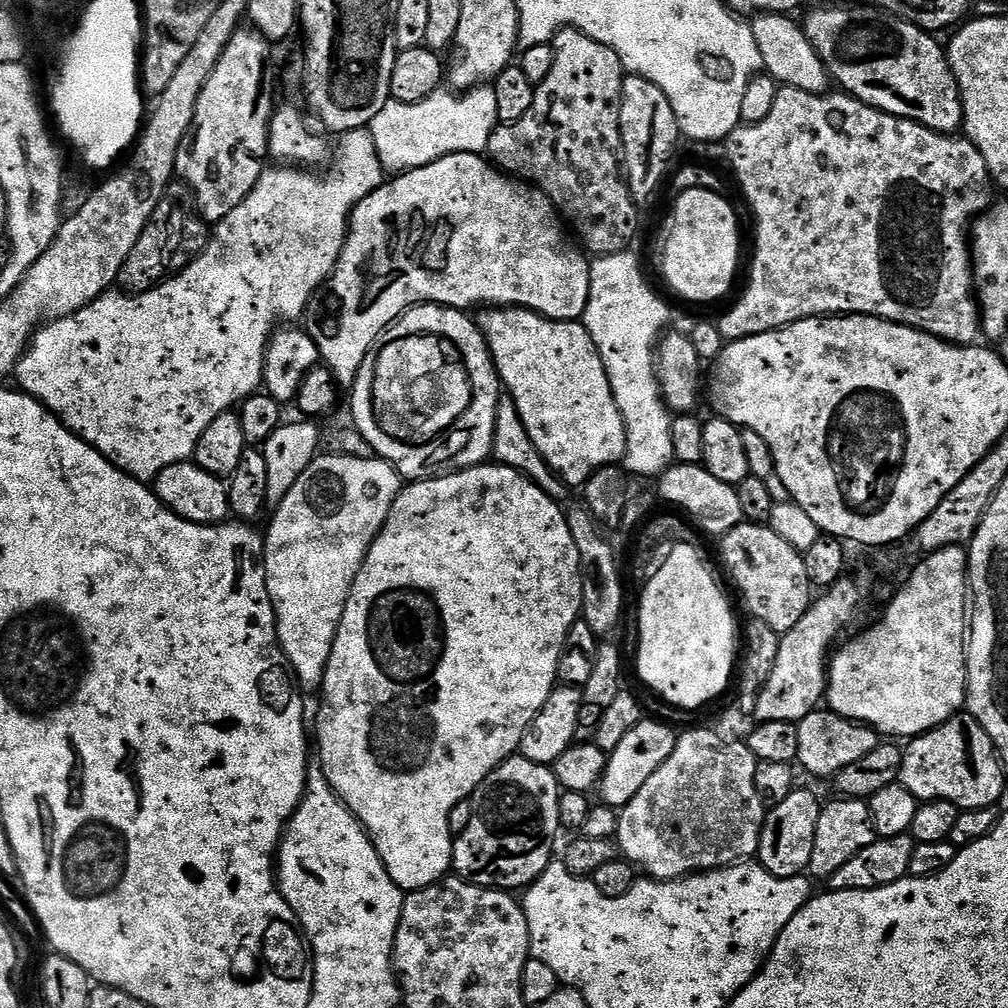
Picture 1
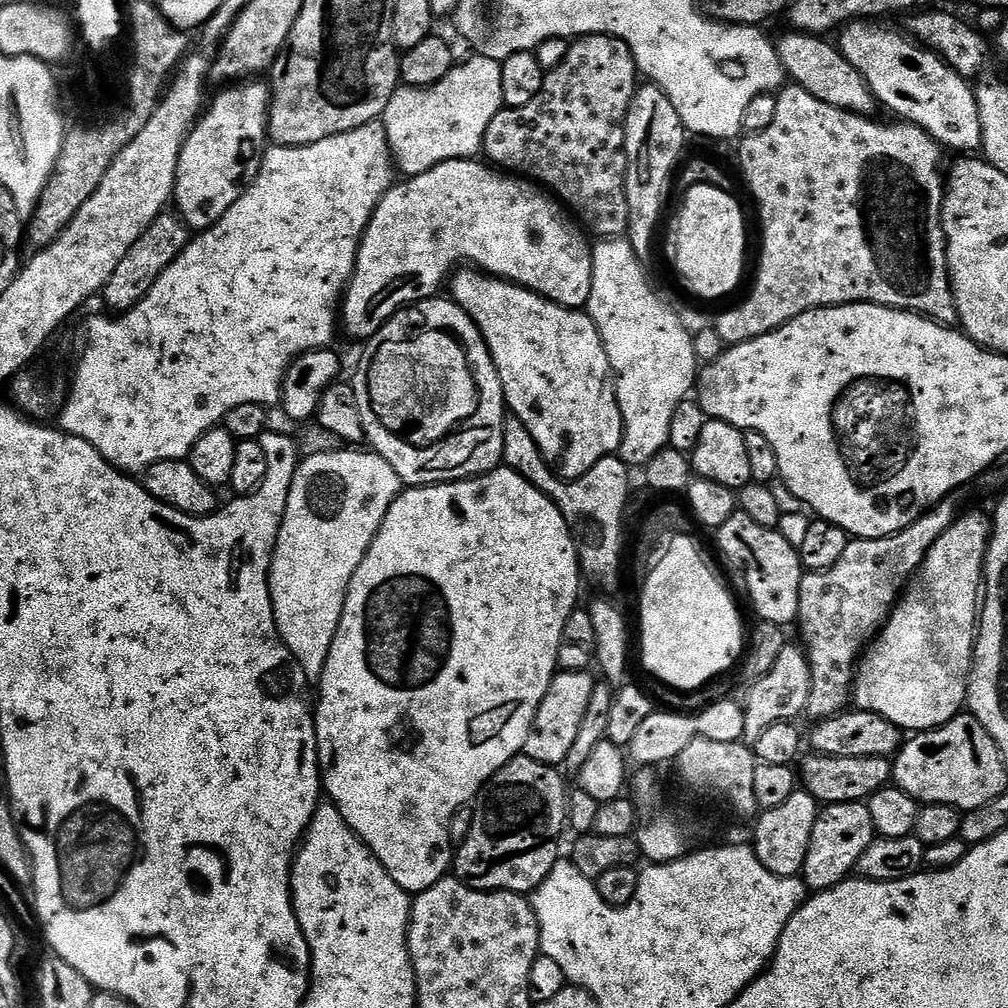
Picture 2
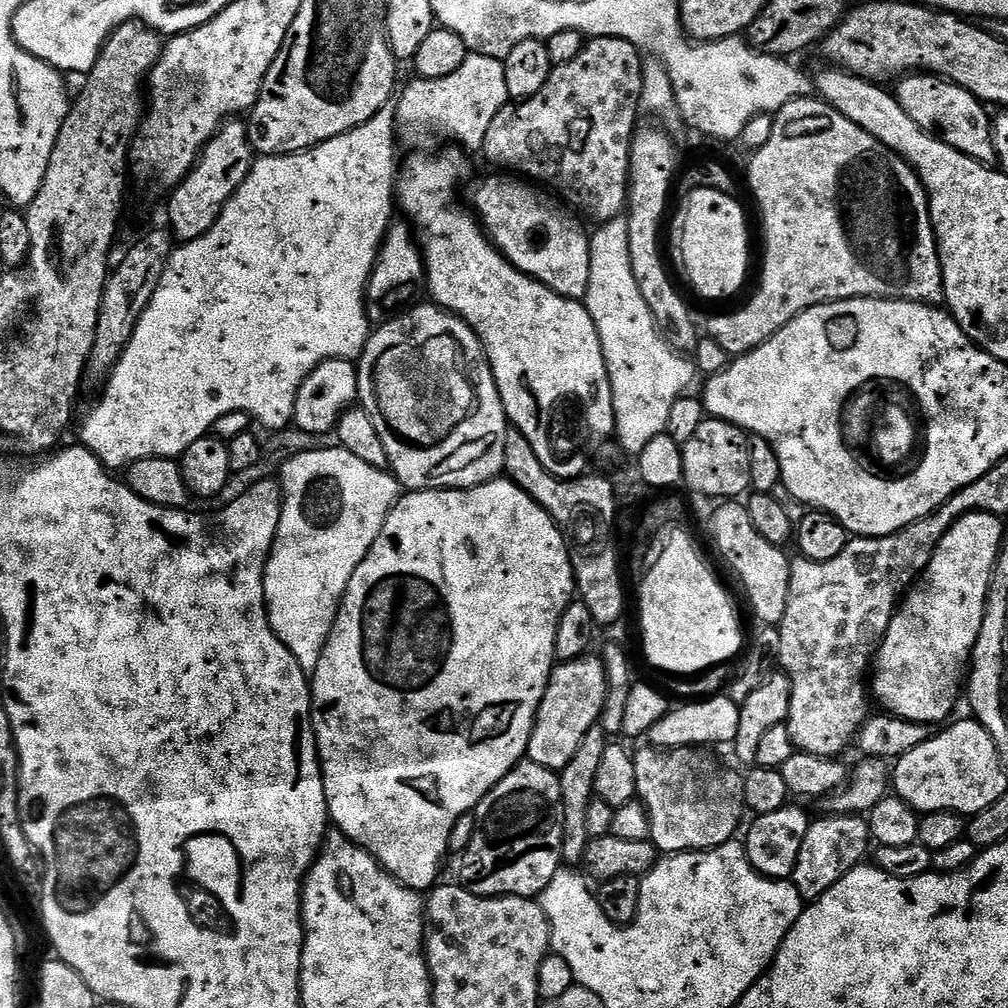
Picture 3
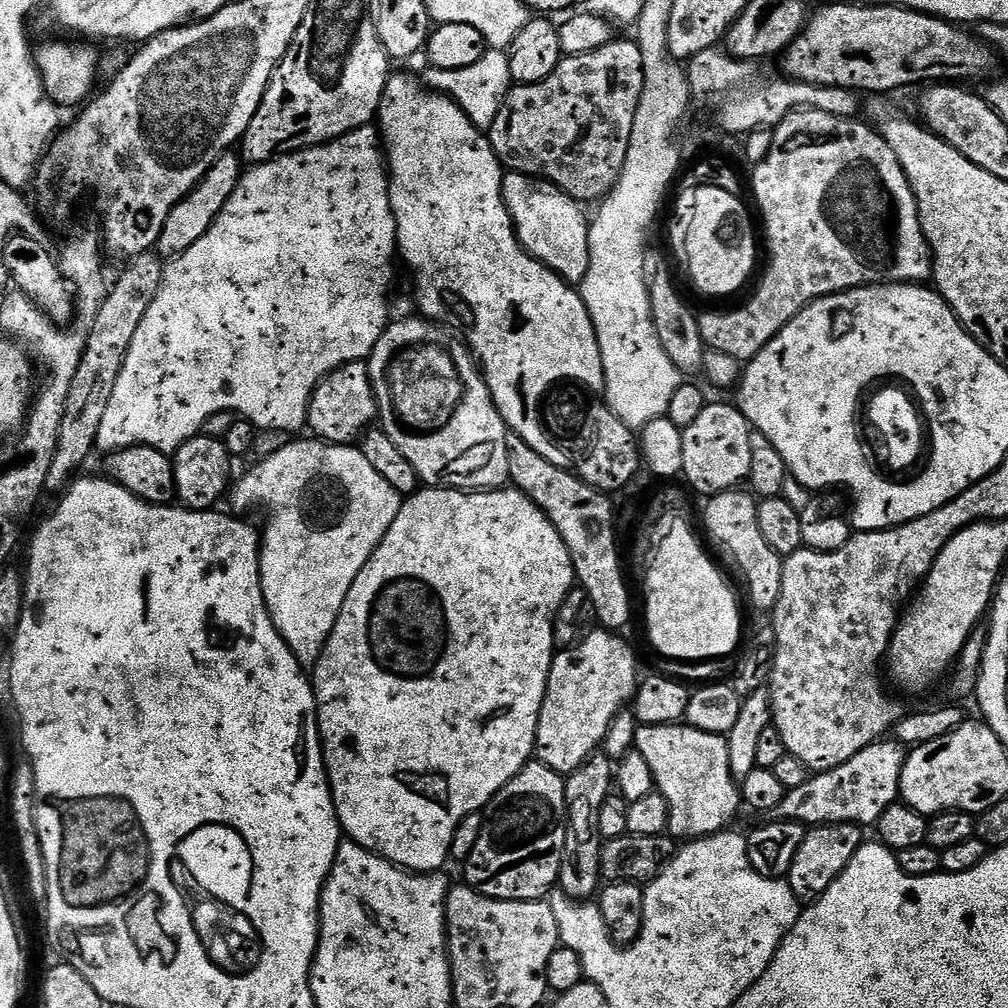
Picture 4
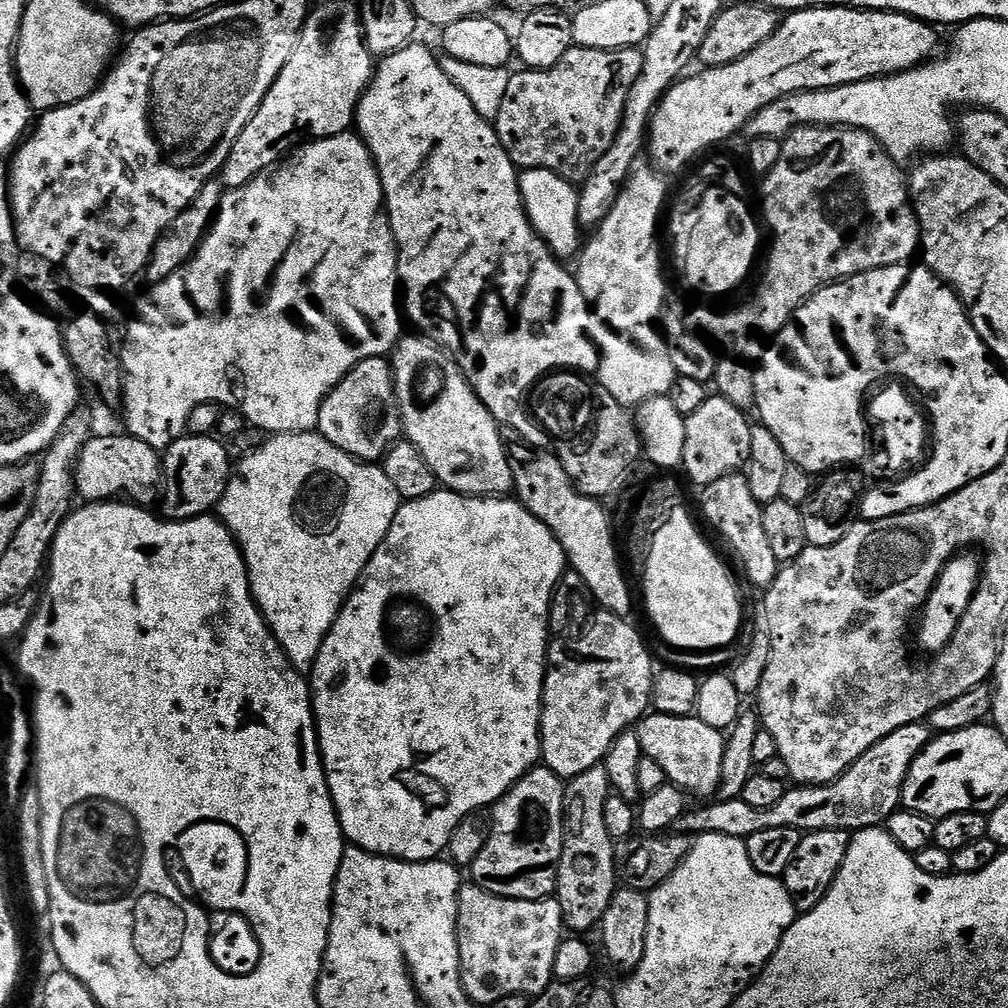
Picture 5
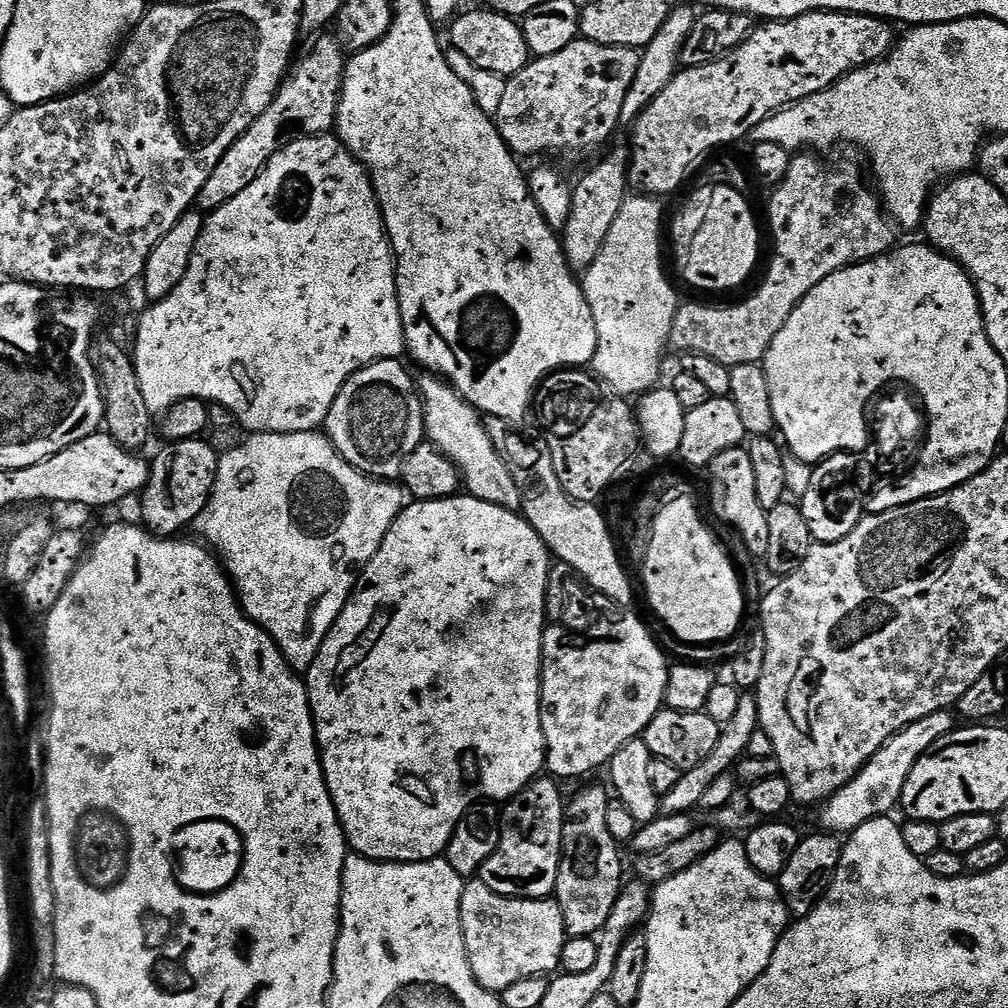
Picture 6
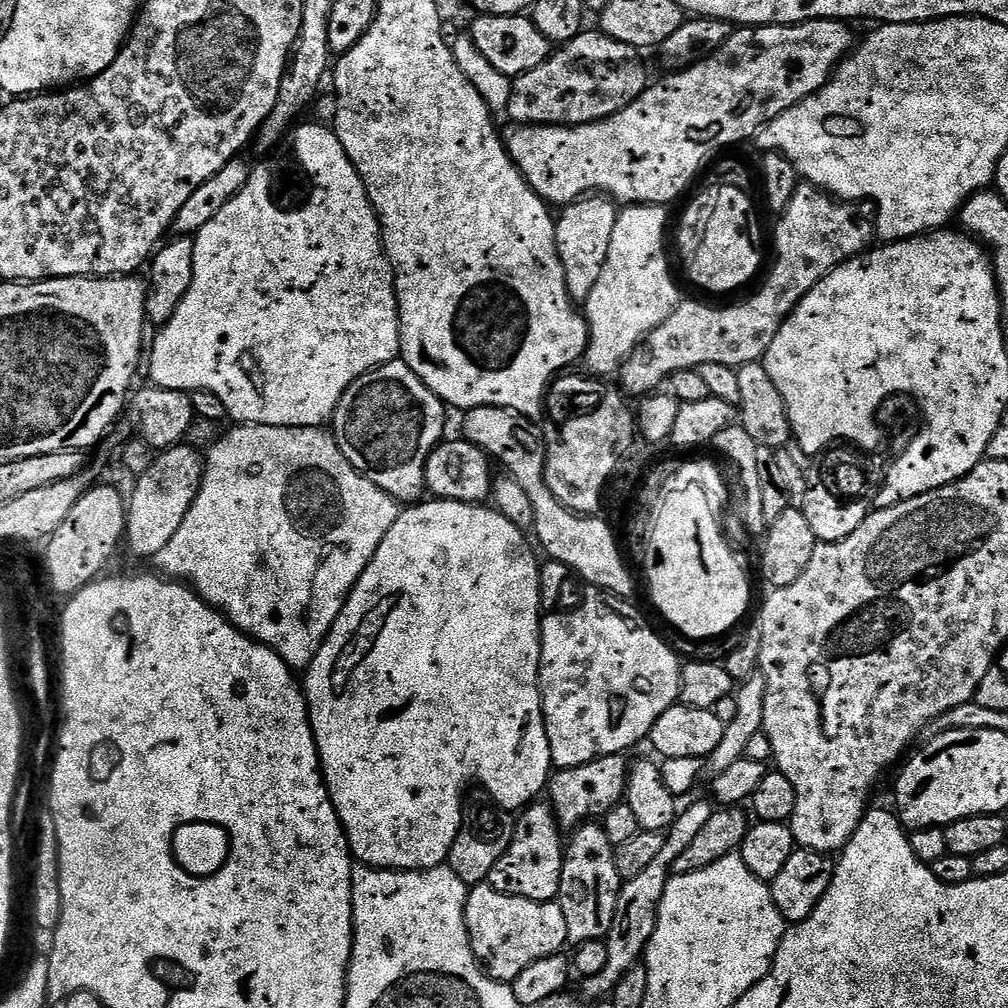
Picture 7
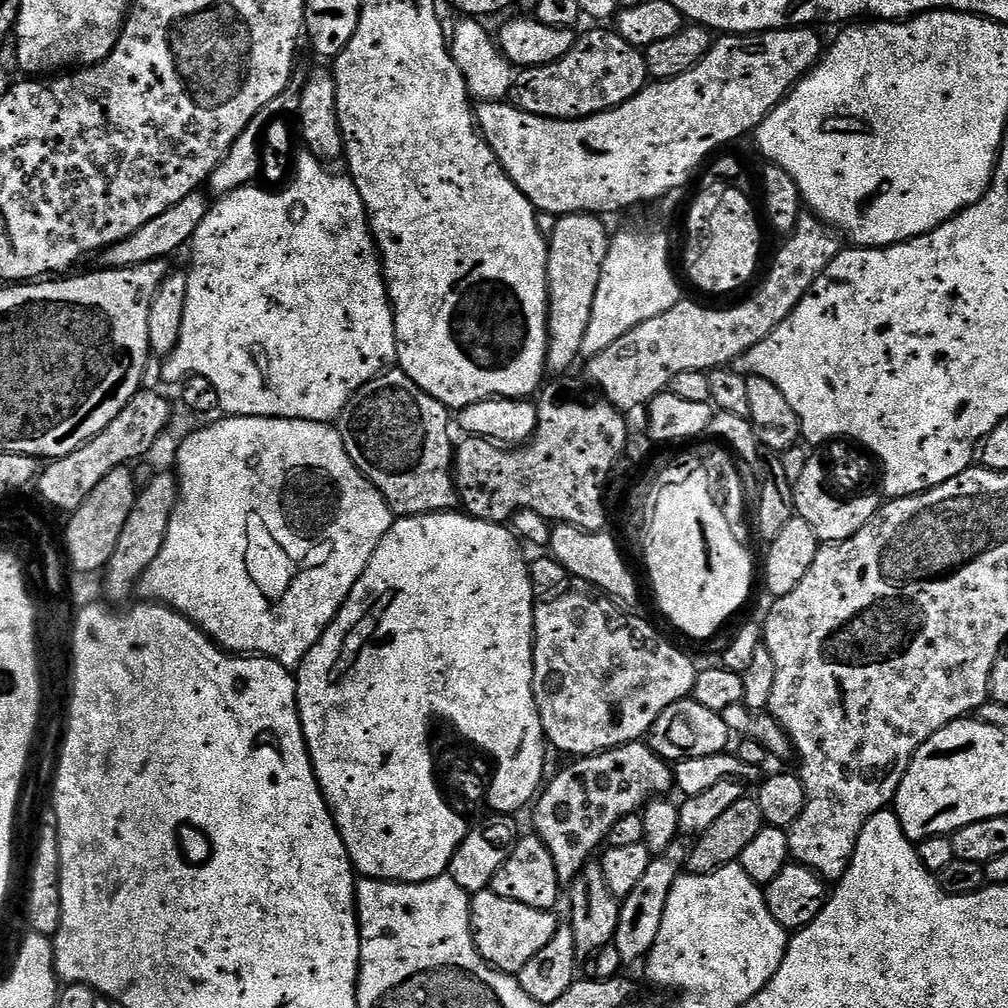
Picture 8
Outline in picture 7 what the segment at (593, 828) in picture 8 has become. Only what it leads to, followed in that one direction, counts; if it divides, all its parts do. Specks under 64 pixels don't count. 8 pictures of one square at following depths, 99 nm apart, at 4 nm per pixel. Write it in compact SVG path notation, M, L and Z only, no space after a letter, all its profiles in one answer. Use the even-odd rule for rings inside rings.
M623 755L600 756L577 768L559 769L551 777L546 796L561 829L575 830L593 818L603 818L614 805L624 800L624 787L628 784L630 767L629 761L624 759Z

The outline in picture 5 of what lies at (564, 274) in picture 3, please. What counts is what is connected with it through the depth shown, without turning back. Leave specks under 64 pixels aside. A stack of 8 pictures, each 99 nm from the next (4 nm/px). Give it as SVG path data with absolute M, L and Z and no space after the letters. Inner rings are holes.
M525 168L520 172L520 193L534 230L548 244L552 255L564 262L568 262L571 256L572 259L579 257L582 251L582 229L578 222L580 194L577 185L554 174L554 170Z

